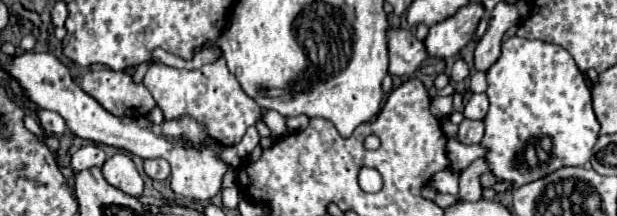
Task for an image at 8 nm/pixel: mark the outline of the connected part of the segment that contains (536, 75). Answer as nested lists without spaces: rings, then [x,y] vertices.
[[[510,37],[508,41],[502,43],[502,55],[486,71],[486,77],[488,77],[486,95],[490,99],[490,109],[484,117],[486,133],[484,133],[482,145],[490,149],[486,159],[490,163],[490,171],[498,179],[512,181],[516,187],[520,187],[524,183],[546,177],[560,167],[584,165],[590,159],[592,147],[598,139],[600,125],[592,109],[588,81],[582,75],[582,71],[576,67],[572,55],[566,49],[544,41]]]

